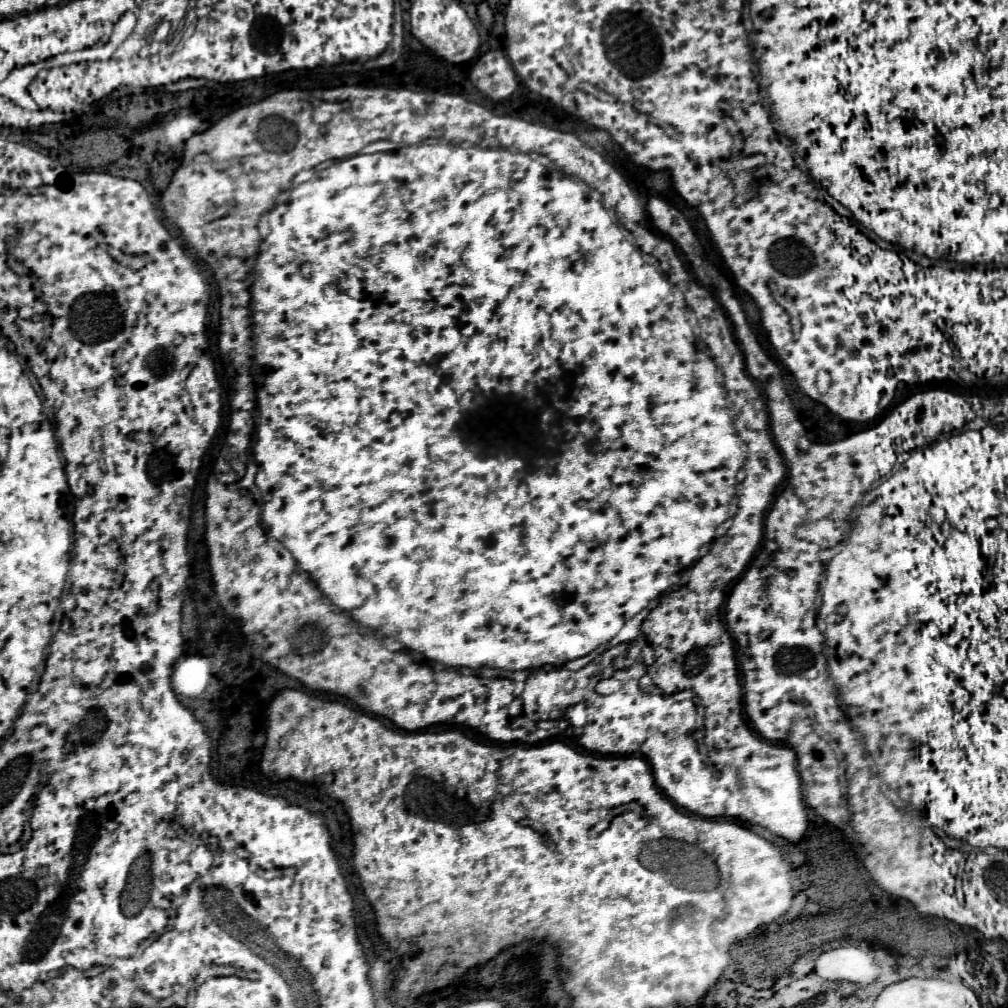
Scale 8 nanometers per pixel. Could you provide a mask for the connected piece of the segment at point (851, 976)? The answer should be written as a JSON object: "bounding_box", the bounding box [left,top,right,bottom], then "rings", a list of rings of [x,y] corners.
{"bounding_box":[816,946,882,986],"rings":[[[840,946],[822,952],[816,958],[816,974],[830,982],[854,982],[868,986],[880,980],[882,968],[868,950],[860,946]]]}

